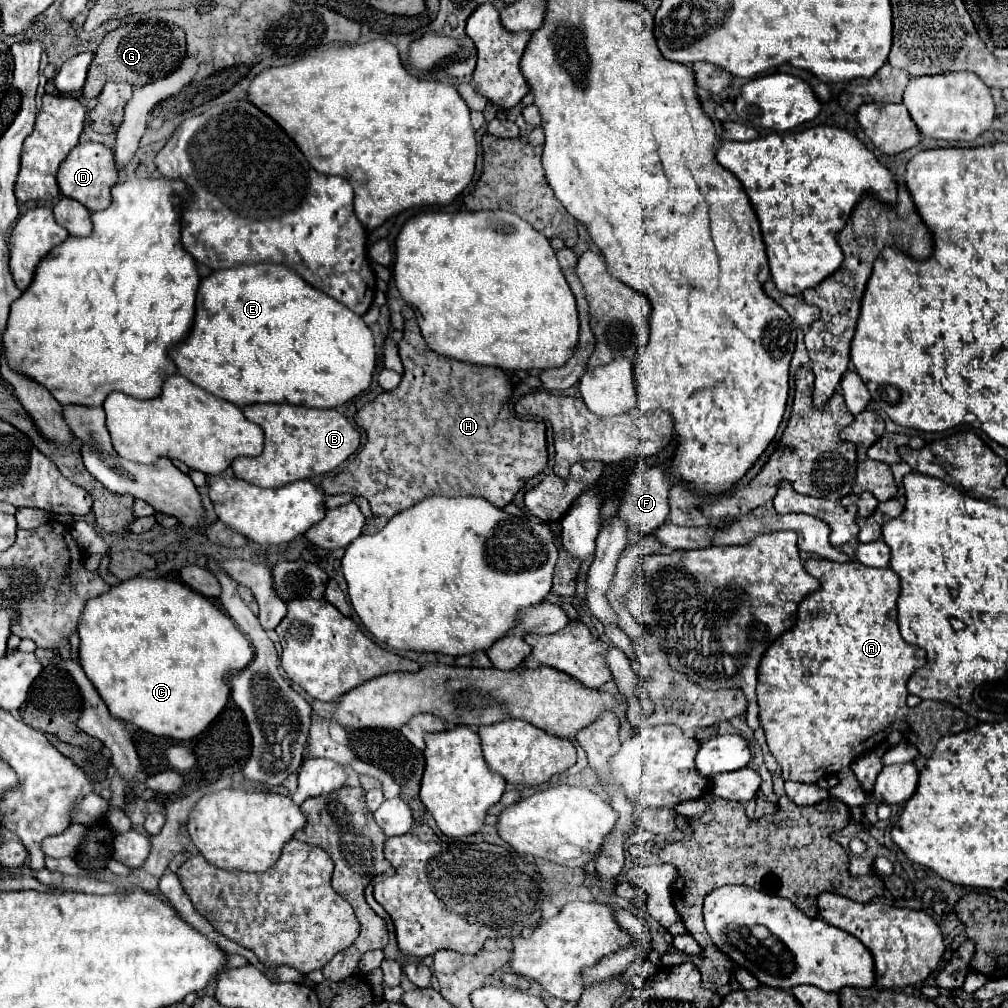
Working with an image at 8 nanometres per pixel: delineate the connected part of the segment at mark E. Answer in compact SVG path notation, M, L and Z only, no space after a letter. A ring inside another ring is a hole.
M274 263L238 265L204 277L190 335L168 353L184 377L238 407L252 403L338 407L368 389L376 367L374 337L362 317L306 285L292 269Z

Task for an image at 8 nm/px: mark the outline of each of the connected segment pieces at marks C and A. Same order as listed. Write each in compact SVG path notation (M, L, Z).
M132 577L132 579L126 579L114 587L110 587L110 591L90 599L86 603L86 609L80 617L80 625L78 625L78 635L80 635L80 663L88 675L88 679L96 685L100 697L106 701L110 713L126 723L132 723L152 735L158 735L158 737L172 737L172 739L192 739L196 735L200 735L214 719L216 715L224 709L224 705L228 703L228 697L230 697L230 685L226 683L226 675L228 671L236 671L236 669L244 669L252 657L254 657L254 649L250 645L250 641L238 631L238 627L234 625L234 621L222 613L214 603L210 603L206 597L194 593L192 589L188 589L186 585L182 583L176 583L176 581L168 581L168 579L148 579L148 577Z
M810 557L804 563L806 571L820 581L820 589L806 595L798 605L796 627L782 633L760 659L758 665L758 719L766 733L770 753L776 757L786 781L814 783L816 779L836 775L856 757L874 749L864 747L870 739L884 739L888 731L898 729L906 741L916 745L922 757L930 757L936 743L944 735L960 733L976 721L958 711L948 709L916 709L906 705L906 683L914 671L926 665L926 655L920 647L908 645L896 623L896 599L900 595L898 575L890 569L864 567L858 561L834 563L820 557Z

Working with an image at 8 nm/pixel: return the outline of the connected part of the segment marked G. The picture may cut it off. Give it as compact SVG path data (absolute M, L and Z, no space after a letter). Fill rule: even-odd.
M148 19L144 23L120 25L118 29L110 31L98 45L94 61L88 69L88 79L82 87L84 97L98 97L98 93L108 81L124 81L134 87L142 87L158 77L170 75L182 63L184 57L186 57L186 39L180 27L156 19Z

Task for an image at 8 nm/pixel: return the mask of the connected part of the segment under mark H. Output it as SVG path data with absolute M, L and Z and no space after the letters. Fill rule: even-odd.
M404 305L402 315L406 319L404 337L398 343L398 353L404 365L402 381L396 389L380 393L356 413L354 419L366 431L368 441L346 465L346 469L342 469L338 475L326 475L320 485L326 495L350 493L368 499L372 517L364 525L366 534L380 531L390 517L430 495L482 495L490 499L492 505L504 509L520 487L528 479L542 473L548 463L544 423L518 419L508 407L508 397L512 395L510 379L496 367L470 365L432 351L418 329L412 307Z

